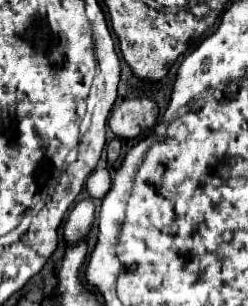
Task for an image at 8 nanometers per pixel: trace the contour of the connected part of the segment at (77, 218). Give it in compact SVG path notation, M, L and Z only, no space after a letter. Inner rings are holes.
M83 200L73 208L73 212L67 218L65 240L71 242L71 240L77 240L81 236L87 236L91 224L93 224L93 202Z

